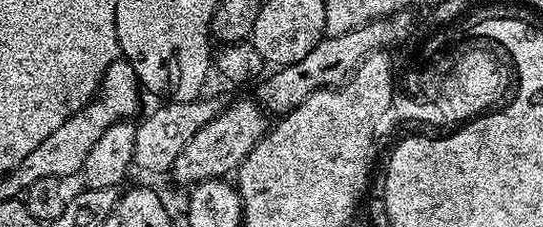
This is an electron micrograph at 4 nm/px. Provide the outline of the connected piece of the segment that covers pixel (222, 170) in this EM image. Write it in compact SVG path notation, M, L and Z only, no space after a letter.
M254 98L239 99L222 108L205 129L197 129L197 134L185 149L181 149L181 157L171 167L170 178L179 183L194 185L204 183L206 179L223 179L227 174L238 172L245 157L263 139L269 130L268 116L261 110L260 104Z

